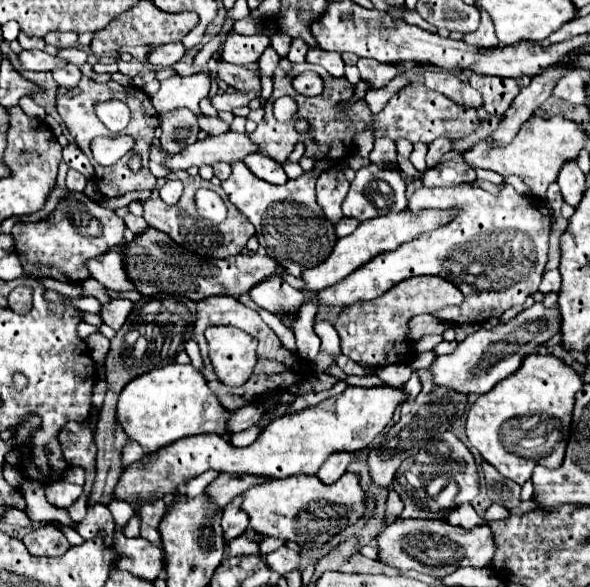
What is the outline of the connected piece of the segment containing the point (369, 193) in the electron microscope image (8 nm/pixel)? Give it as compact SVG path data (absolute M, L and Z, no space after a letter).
M373 165L361 167L351 181L351 189L343 201L343 215L353 217L357 221L369 221L371 217L381 217L389 211L403 211L407 207L405 199L405 181L399 169L391 169L389 165Z

